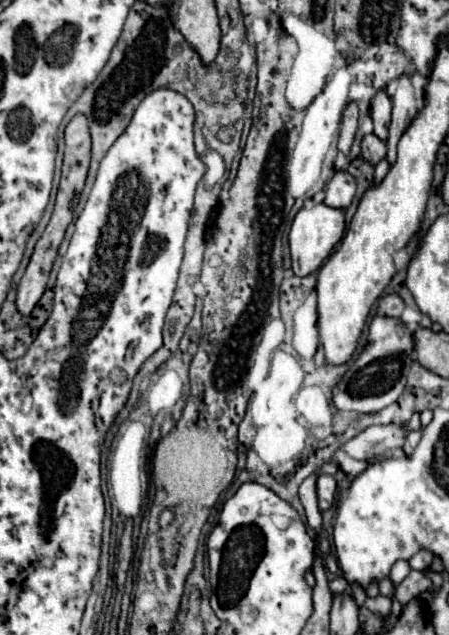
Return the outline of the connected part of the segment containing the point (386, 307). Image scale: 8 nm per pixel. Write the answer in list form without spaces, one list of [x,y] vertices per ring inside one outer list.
[[[385,295],[379,301],[379,315],[383,317],[401,317],[403,309],[405,309],[405,303],[399,295]]]

